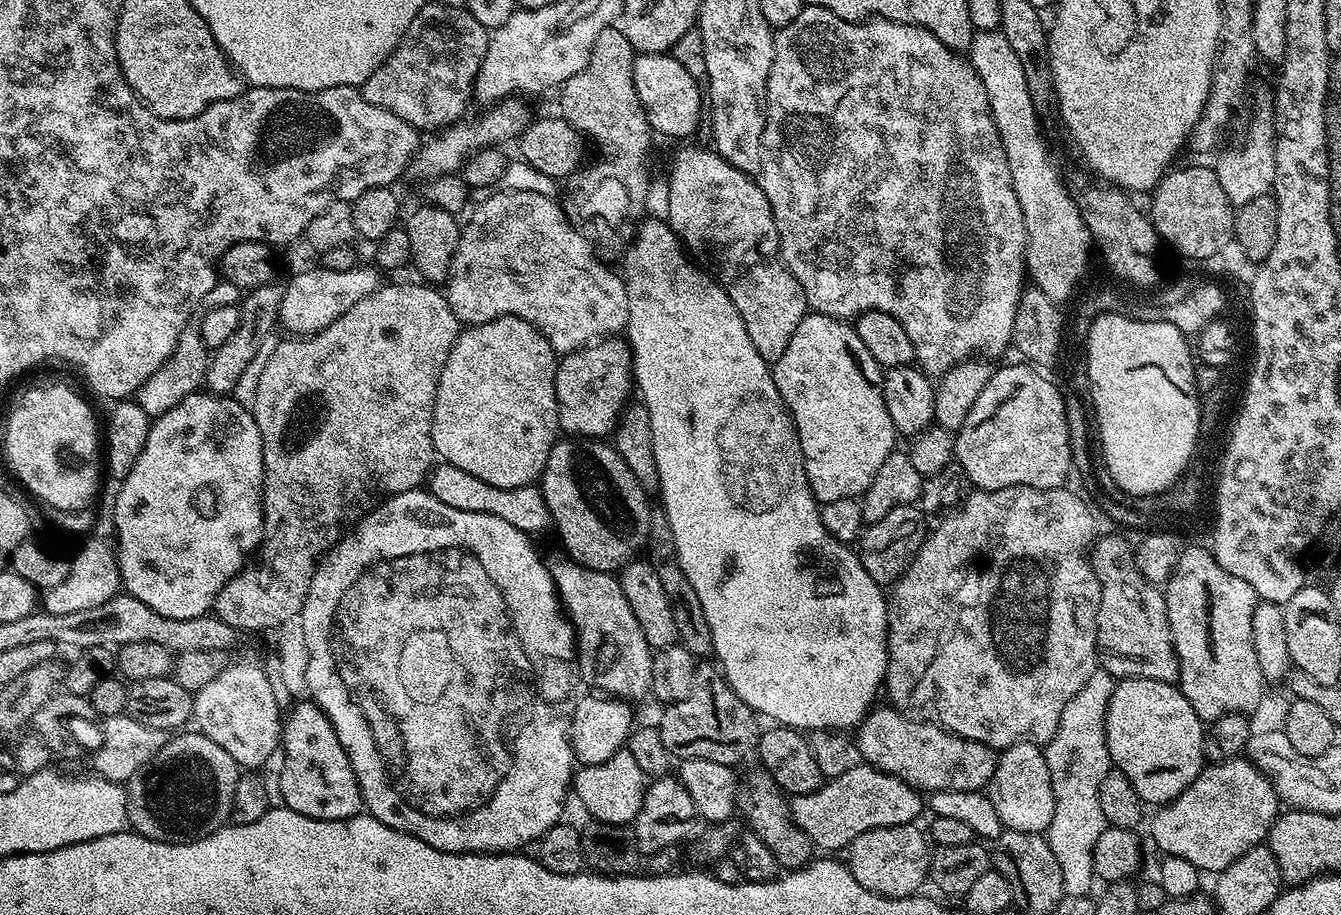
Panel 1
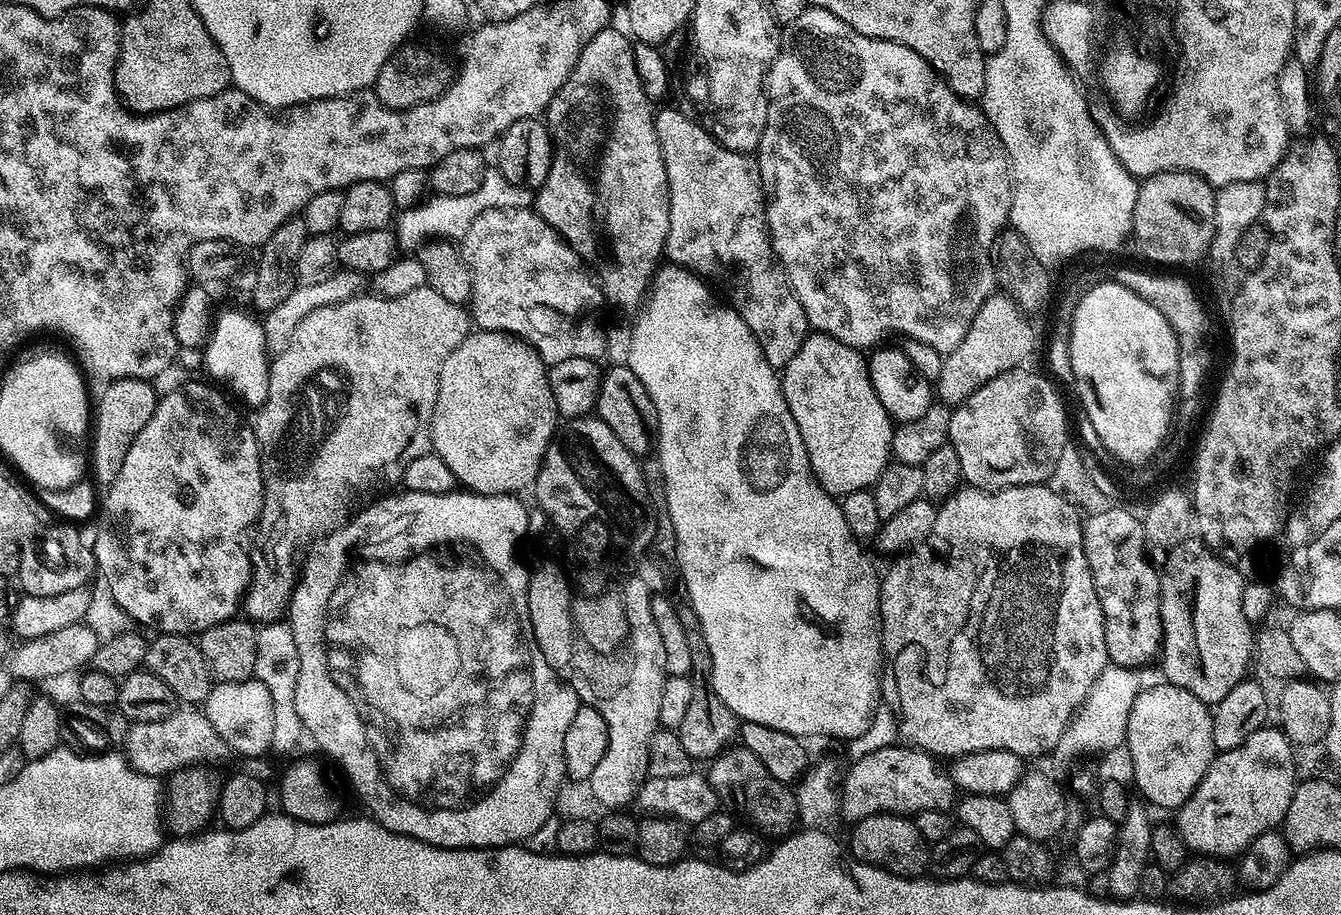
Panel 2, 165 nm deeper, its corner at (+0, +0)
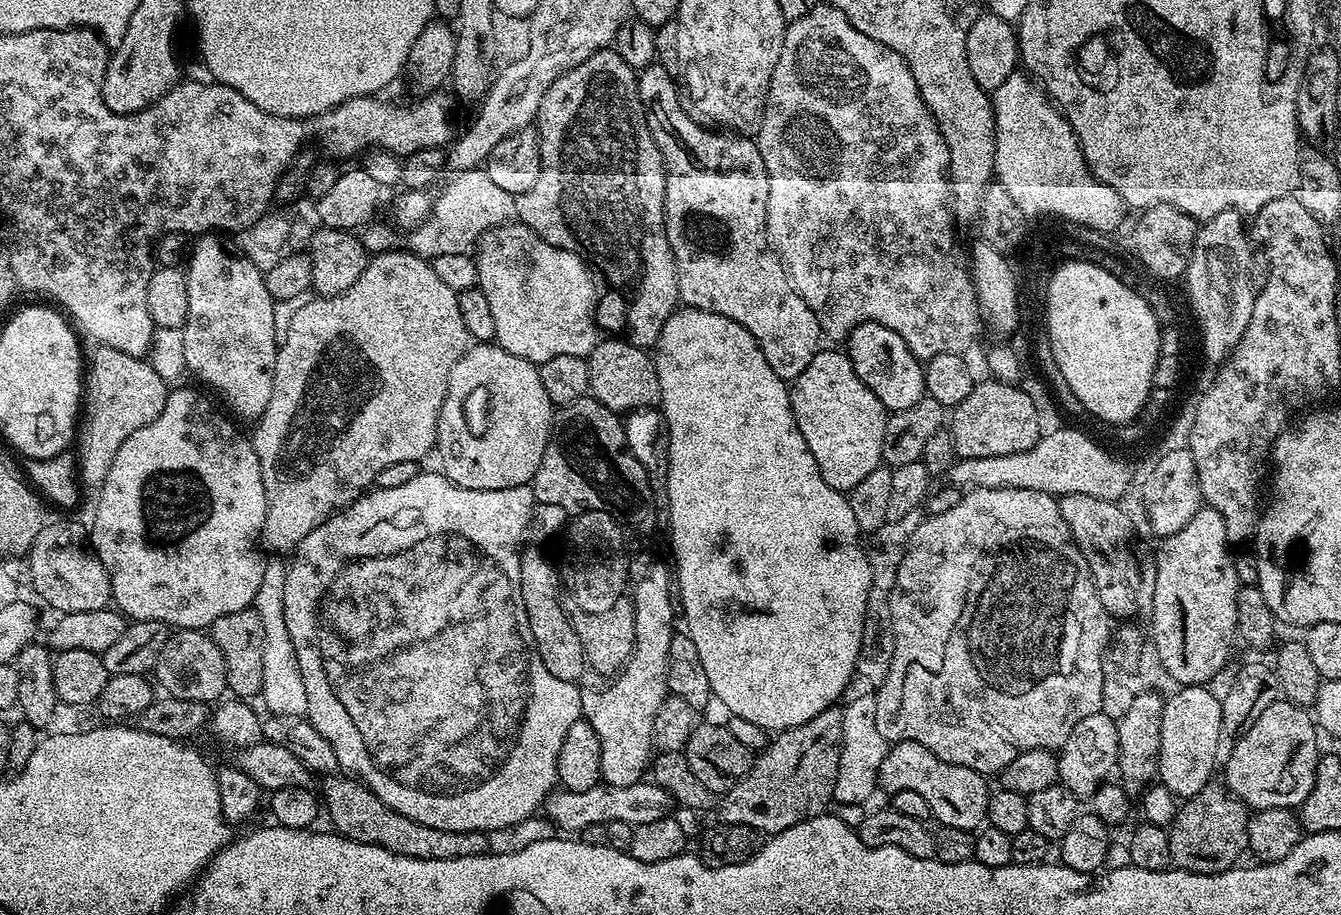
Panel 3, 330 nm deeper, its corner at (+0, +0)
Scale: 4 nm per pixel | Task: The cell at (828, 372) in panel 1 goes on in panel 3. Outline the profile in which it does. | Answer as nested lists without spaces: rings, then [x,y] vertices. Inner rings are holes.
[[[821,350],[817,352],[814,362],[810,362],[810,366],[806,366],[806,370],[802,370],[802,374],[798,374],[798,378],[791,381],[790,395],[798,430],[802,430],[802,438],[806,438],[806,446],[810,446],[810,454],[814,454],[814,462],[822,474],[822,478],[826,478],[826,482],[830,487],[847,494],[851,492],[854,486],[858,486],[858,482],[862,482],[862,478],[866,478],[866,474],[870,474],[870,470],[881,467],[882,457],[884,455],[884,431],[888,425],[889,413],[882,406],[879,398],[874,394],[874,390],[870,390],[870,386],[866,386],[866,382],[862,382],[862,378],[858,378],[858,374],[850,362],[847,351],[827,352],[827,350]]]

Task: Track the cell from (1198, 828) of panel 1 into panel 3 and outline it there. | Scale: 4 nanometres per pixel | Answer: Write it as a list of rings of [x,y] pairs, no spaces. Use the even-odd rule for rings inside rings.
[[[1278,698],[1258,717],[1258,722],[1235,741],[1228,761],[1223,761],[1222,783],[1231,795],[1250,810],[1261,808],[1299,809],[1300,803],[1314,786],[1316,762],[1321,749],[1316,749],[1317,725],[1307,707]]]

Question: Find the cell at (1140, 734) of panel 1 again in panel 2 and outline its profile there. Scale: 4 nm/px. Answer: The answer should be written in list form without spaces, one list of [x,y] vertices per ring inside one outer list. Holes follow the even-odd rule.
[[[1167,682],[1159,683],[1153,688],[1145,687],[1138,694],[1138,698],[1134,698],[1134,710],[1130,712],[1128,723],[1126,749],[1128,748],[1128,756],[1132,759],[1132,776],[1136,779],[1141,794],[1145,796],[1143,799],[1153,809],[1156,807],[1179,810],[1190,798],[1190,794],[1194,794],[1198,782],[1202,782],[1202,778],[1208,773],[1208,767],[1218,755],[1212,733],[1212,714],[1209,705],[1194,698],[1190,690],[1182,690]]]

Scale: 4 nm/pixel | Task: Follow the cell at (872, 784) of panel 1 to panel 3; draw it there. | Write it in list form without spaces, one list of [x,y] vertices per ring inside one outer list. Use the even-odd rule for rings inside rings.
[[[897,740],[887,749],[877,770],[878,784],[888,794],[898,790],[915,790],[926,798],[932,811],[932,820],[946,828],[972,832],[979,829],[988,818],[990,787],[985,773],[975,772],[954,762],[942,762],[938,754],[930,754],[926,746],[909,740]]]

